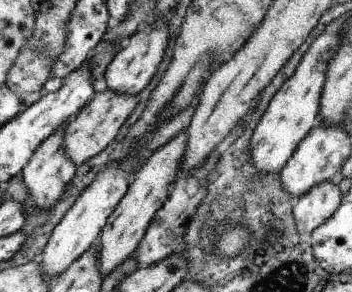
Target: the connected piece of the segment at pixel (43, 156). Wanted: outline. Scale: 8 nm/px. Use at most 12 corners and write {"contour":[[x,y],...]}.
{"contour":[[68,122],[38,144],[20,171],[34,205],[48,211],[75,172],[64,155]]}

